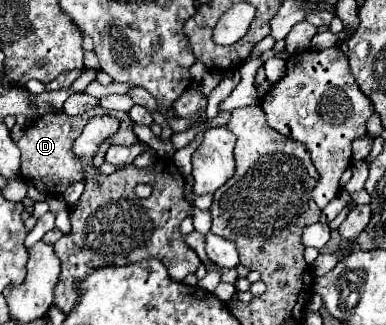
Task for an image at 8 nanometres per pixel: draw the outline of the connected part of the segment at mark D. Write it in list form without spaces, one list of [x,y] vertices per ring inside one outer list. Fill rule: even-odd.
[[[98,106],[80,114],[80,116],[68,116],[64,112],[46,114],[40,116],[36,122],[32,122],[26,128],[24,138],[18,142],[18,148],[22,152],[20,160],[20,174],[26,182],[42,182],[48,190],[48,194],[62,194],[70,184],[80,182],[84,178],[84,170],[80,170],[80,162],[76,162],[76,156],[72,154],[72,142],[80,136],[80,130],[86,126],[90,116],[98,116]]]

